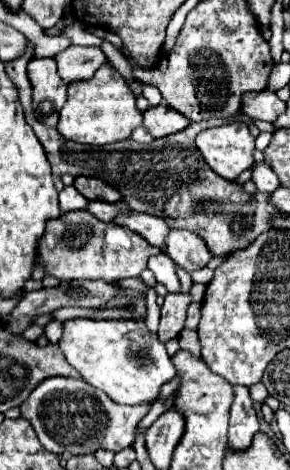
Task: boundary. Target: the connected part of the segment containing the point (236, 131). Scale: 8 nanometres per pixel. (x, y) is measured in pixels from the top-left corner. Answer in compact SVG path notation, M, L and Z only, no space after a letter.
M224 123L198 133L196 147L206 163L224 179L234 181L254 165L254 137L246 123Z

